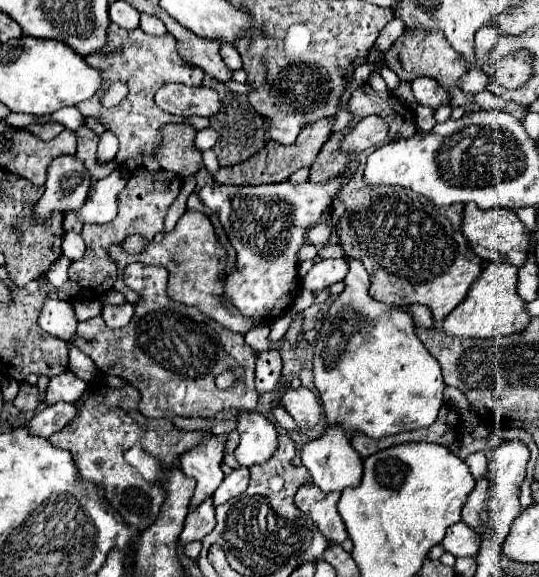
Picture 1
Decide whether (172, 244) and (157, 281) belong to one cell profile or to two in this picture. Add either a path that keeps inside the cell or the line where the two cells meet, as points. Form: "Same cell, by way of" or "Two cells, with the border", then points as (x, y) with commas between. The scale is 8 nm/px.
Two cells, with the border (136, 262), (144, 263), (145, 265), (165, 267), (165, 269), (168, 271), (168, 283), (166, 292), (169, 296), (169, 299), (172, 299), (176, 302)

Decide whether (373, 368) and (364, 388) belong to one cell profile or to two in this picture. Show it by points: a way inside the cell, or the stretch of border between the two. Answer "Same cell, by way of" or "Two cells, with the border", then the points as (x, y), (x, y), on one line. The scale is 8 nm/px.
Same cell, by way of (383, 374)

